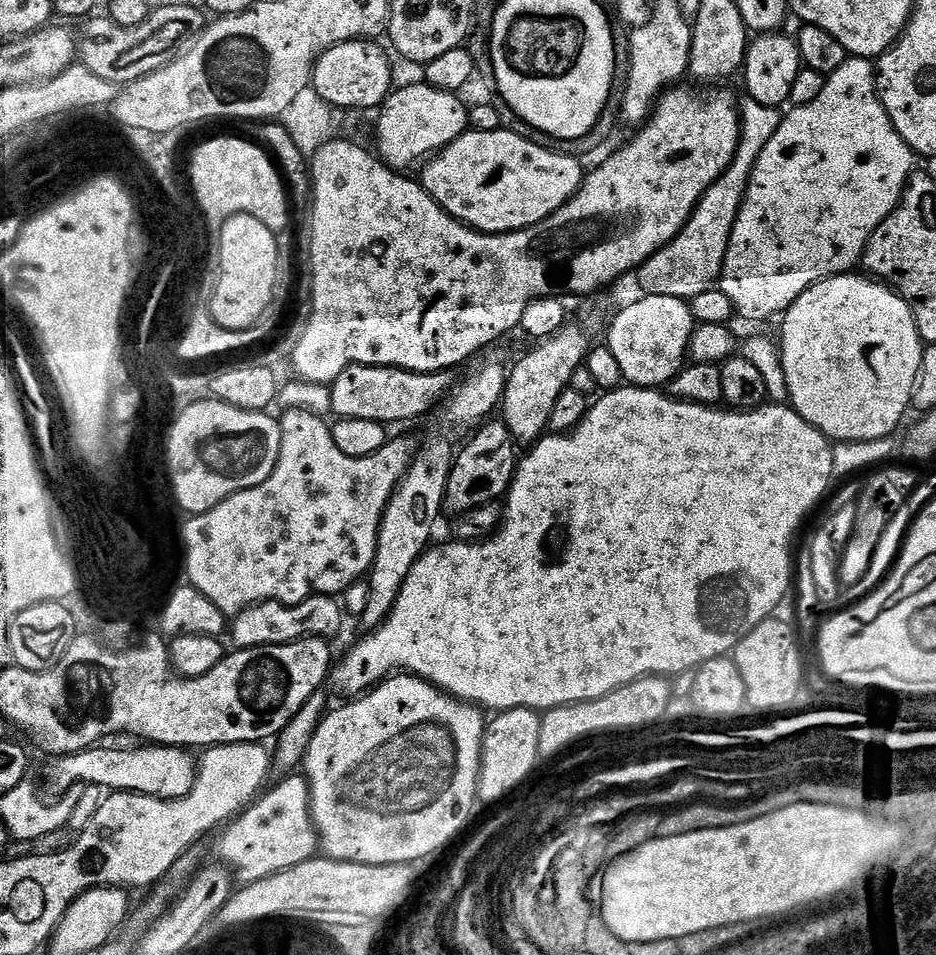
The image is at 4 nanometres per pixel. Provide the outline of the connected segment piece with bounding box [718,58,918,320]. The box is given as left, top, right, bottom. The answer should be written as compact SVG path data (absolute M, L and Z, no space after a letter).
M848 58L825 79L822 94L818 94L814 102L793 107L791 110L793 112L789 116L787 113L781 119L778 130L774 130L774 138L770 138L770 142L762 150L752 176L748 179L748 189L732 227L724 268L720 271L718 288L729 298L735 308L735 315L741 316L744 320L768 320L776 315L779 317L787 312L788 307L804 291L814 286L819 280L851 273L855 269L852 267L863 261L868 239L872 237L874 230L878 230L878 226L882 226L882 222L900 205L900 200L904 197L904 189L908 187L908 182L912 179L914 169L917 167L915 166L916 160L918 161L917 153L913 152L912 147L900 137L882 106L880 93L876 90L876 70L871 59Z

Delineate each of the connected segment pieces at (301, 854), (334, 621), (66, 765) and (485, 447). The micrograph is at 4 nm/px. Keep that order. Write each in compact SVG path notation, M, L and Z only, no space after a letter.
M292 774L284 778L276 788L271 788L252 805L245 809L224 831L216 848L219 860L228 867L235 879L243 885L270 877L276 873L285 872L310 859L319 851L319 836L313 826L311 808L309 806L309 786L307 777L302 774Z
M311 596L301 604L284 605L275 601L259 604L247 608L237 615L230 626L230 636L237 649L260 648L262 645L292 644L296 640L310 636L319 636L321 639L331 639L342 628L344 610L341 603L331 596Z
M97 746L74 755L51 759L50 774L61 791L78 784L100 786L110 792L136 792L160 800L180 800L193 789L198 771L197 759L185 749L163 746L136 746L132 750Z
M494 418L483 423L476 431L478 432L461 451L457 451L453 459L444 495L444 512L447 515L464 516L505 497L515 476L518 446L504 422Z

